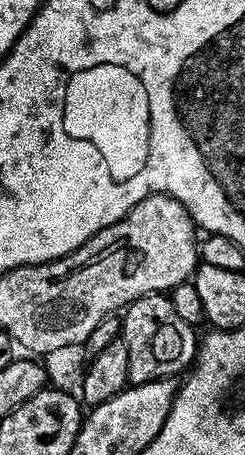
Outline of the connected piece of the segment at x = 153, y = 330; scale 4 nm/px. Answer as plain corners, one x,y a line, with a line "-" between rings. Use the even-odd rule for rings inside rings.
149,293
125,306
122,320
121,340
128,347
128,382
143,385
159,381
162,377
174,377
178,372
189,370
195,364
200,348
199,338
194,338
195,326
184,323
176,315
166,293

